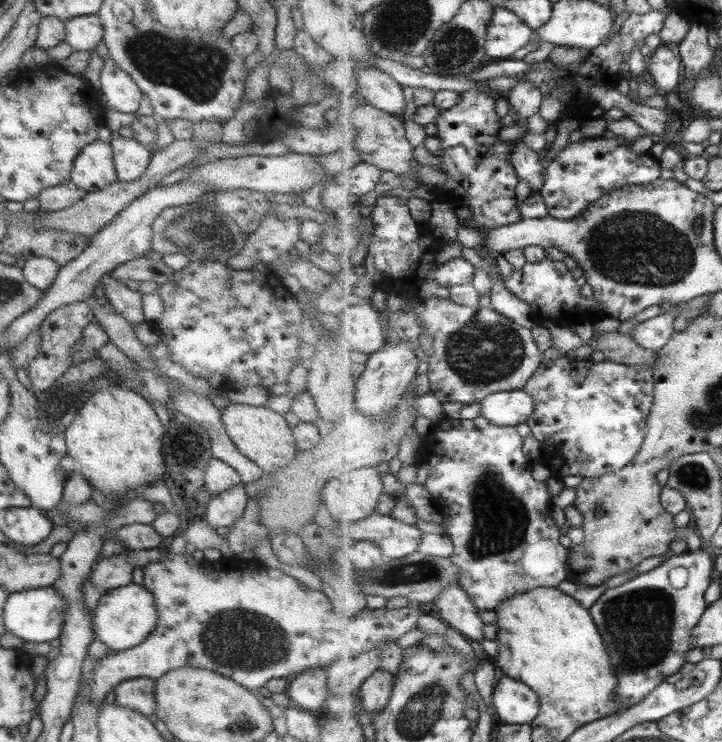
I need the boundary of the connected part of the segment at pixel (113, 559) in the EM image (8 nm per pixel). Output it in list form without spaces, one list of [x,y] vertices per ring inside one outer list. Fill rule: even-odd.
[[[114,554],[100,559],[95,567],[96,569],[91,572],[92,584],[102,592],[134,582],[132,574],[136,566],[128,560],[125,554]]]

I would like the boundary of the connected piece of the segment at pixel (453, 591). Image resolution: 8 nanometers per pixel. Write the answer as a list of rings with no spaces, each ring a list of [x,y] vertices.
[[[458,581],[446,587],[435,604],[436,612],[452,627],[465,632],[474,642],[486,639],[484,620],[480,609],[472,602],[470,595]]]

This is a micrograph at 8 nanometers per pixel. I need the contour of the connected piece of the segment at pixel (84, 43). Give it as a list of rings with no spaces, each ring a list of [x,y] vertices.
[[[87,14],[65,21],[65,41],[74,51],[90,51],[104,38],[102,20],[97,14]]]

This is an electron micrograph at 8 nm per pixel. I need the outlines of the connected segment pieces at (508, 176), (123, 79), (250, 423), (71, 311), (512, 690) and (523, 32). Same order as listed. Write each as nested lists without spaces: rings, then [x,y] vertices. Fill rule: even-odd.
[[[466,89],[462,101],[454,108],[444,110],[438,117],[438,133],[436,134],[444,149],[442,149],[441,170],[448,176],[444,185],[433,187],[437,202],[455,203],[455,208],[466,204],[473,212],[471,226],[485,233],[502,226],[511,226],[522,220],[522,210],[518,205],[517,188],[521,182],[517,166],[513,163],[513,154],[522,140],[502,140],[502,125],[496,106],[499,96],[489,90]]]
[[[110,57],[104,60],[100,78],[99,94],[106,99],[110,108],[126,114],[136,113],[144,93],[136,81],[116,65],[116,61]]]
[[[230,403],[221,409],[221,412],[226,432],[236,448],[260,466],[265,476],[272,476],[278,467],[288,465],[298,454],[299,449],[293,435],[293,426],[284,419],[284,415],[275,412],[270,407]]]
[[[89,301],[72,302],[67,306],[60,306],[57,310],[50,312],[48,317],[42,321],[40,335],[42,344],[38,350],[38,356],[29,363],[30,382],[32,383],[32,393],[36,396],[43,390],[49,389],[66,370],[74,365],[71,362],[74,358],[74,351],[78,349],[78,341],[82,337],[84,327],[95,320],[95,316],[89,306]]]
[[[503,675],[495,694],[496,717],[501,724],[532,725],[542,711],[538,691]]]
[[[496,7],[488,34],[488,54],[497,59],[512,59],[512,56],[526,48],[536,34],[535,28],[526,24],[516,12]]]

